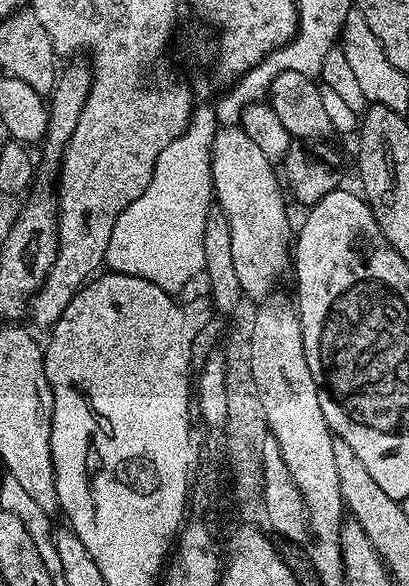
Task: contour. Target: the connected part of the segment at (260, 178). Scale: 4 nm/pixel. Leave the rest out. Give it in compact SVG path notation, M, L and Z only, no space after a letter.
M243 127L217 128L216 138L212 144L212 188L219 208L224 210L230 223L230 244L234 255L234 272L238 274L241 294L264 299L276 285L276 280L290 265L290 233L288 237L288 209L284 206L285 194L282 192L278 173L273 162L262 155L262 151L246 135Z

